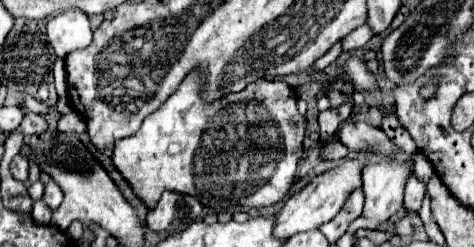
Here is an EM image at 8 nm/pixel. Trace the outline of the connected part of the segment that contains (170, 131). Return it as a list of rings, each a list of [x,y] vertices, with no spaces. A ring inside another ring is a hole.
[[[201,70],[189,72],[181,86],[167,98],[157,112],[151,112],[141,128],[123,140],[117,140],[113,150],[113,164],[123,174],[123,178],[133,186],[135,194],[153,208],[161,198],[163,190],[185,192],[197,198],[203,206],[229,212],[233,208],[263,208],[281,200],[293,180],[295,170],[303,154],[303,138],[307,130],[307,118],[297,110],[295,90],[281,80],[265,80],[249,84],[241,92],[233,92],[213,102],[205,102],[201,94]]]

